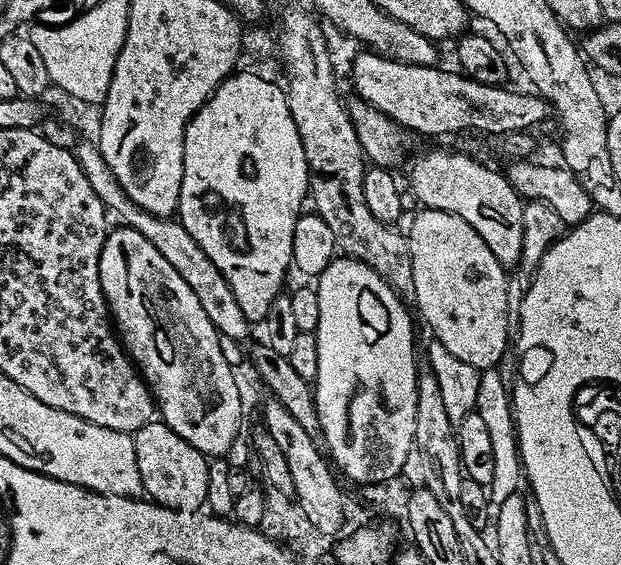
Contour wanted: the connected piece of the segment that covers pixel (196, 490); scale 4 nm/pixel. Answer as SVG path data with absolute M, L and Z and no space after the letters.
M163 422L142 426L132 436L132 441L144 487L143 495L147 499L179 512L199 512L205 507L209 457L190 446L186 438L174 434L174 430Z

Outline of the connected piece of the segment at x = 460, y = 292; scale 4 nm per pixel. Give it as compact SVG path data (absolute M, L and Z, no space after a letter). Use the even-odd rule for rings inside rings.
M424 208L406 228L410 258L414 262L415 311L432 327L435 343L446 346L454 358L470 362L478 369L495 368L509 351L510 337L507 330L507 284L510 281L505 265L494 258L490 246L482 242L478 230L470 222L462 222L458 214L446 210Z

